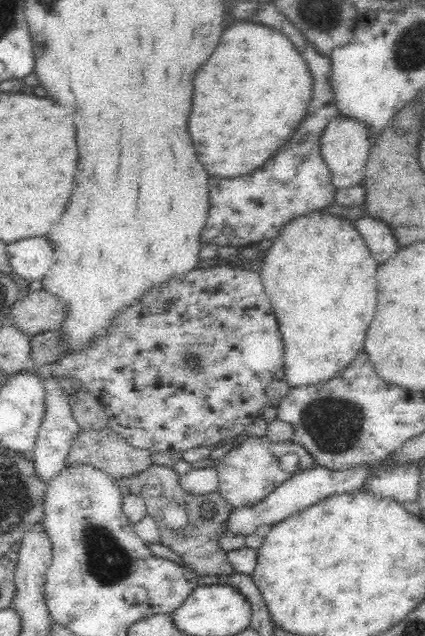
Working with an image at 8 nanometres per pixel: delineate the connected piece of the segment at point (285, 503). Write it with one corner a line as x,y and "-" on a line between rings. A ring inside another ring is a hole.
316,465
313,468
294,474
288,478
281,486
278,486
270,494
266,494
262,500
252,506
233,507
228,514
228,520
224,524
224,534
222,535
244,535
254,534
260,526
272,526
285,518
309,509
310,506
318,504
327,498
336,495
361,491
364,480
369,476
366,465
352,470
329,470

